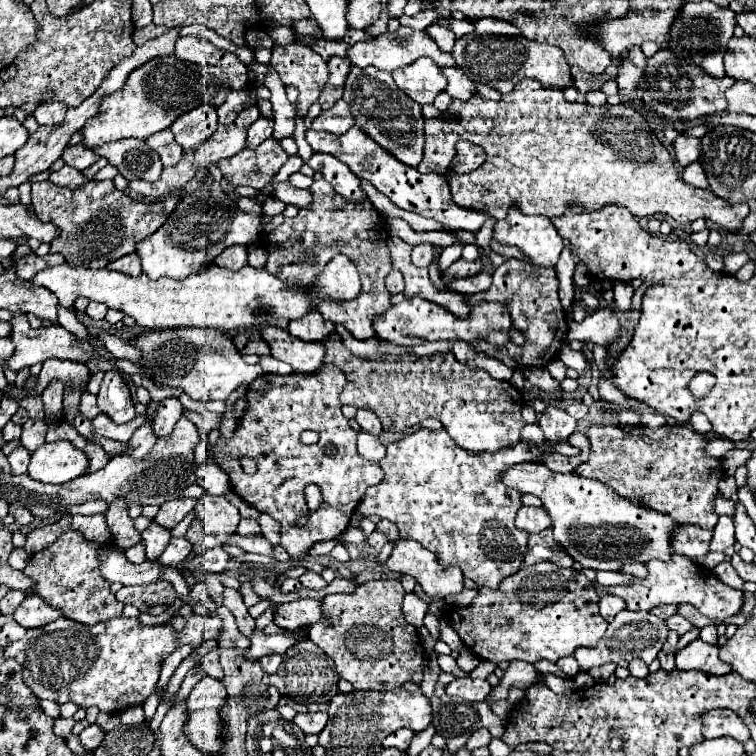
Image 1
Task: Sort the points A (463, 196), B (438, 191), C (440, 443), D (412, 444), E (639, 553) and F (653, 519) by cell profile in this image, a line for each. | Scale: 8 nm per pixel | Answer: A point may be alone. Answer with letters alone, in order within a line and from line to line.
A
B
C D
E F

